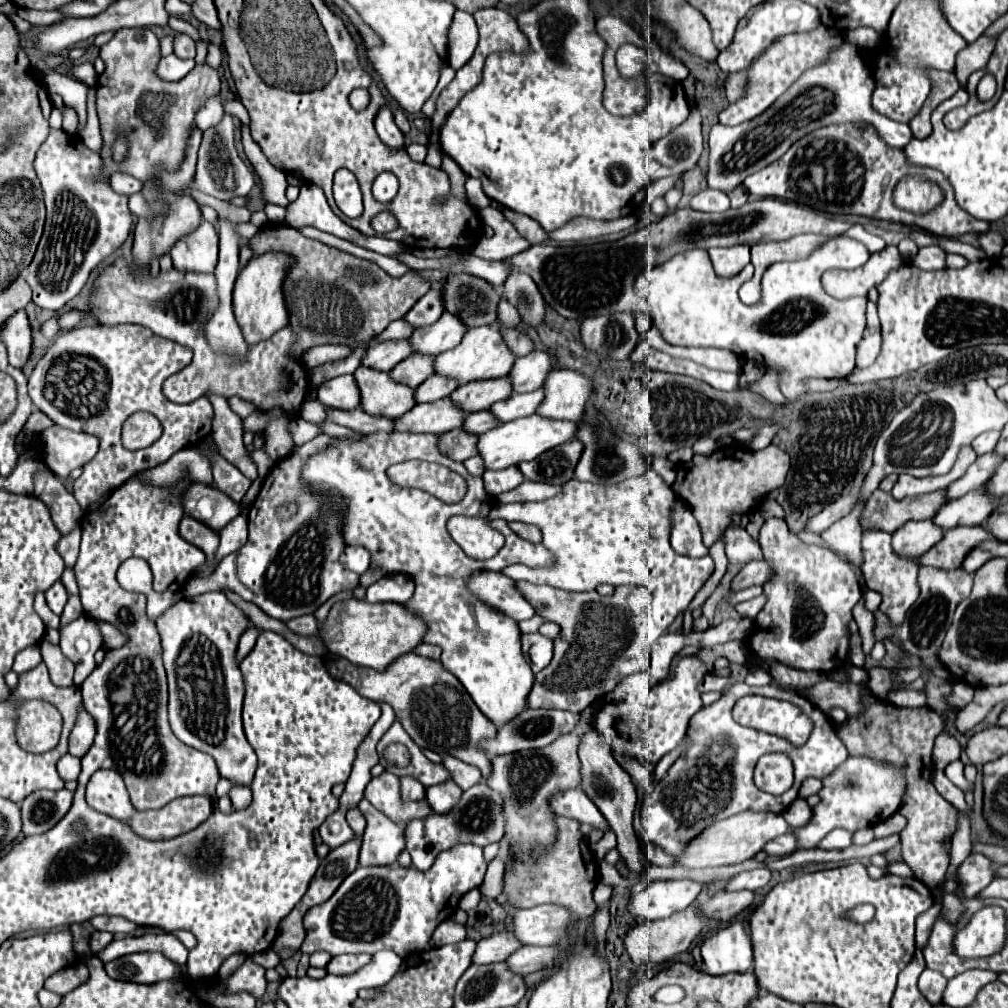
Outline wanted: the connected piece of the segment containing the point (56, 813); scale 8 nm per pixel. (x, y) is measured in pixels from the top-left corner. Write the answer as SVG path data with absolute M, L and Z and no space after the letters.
M35 791L21 803L23 835L39 835L53 829L71 809L73 791Z

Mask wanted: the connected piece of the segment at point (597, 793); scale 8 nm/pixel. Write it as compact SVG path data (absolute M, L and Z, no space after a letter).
M587 731L581 737L579 743L579 761L581 761L581 789L585 791L585 795L597 805L597 809L603 813L603 817L607 819L609 827L615 831L617 835L617 851L621 855L621 859L627 863L627 869L631 875L641 875L647 869L647 859L641 851L641 843L637 841L637 835L633 831L633 811L637 805L637 791L631 783L629 773L615 761L611 747L603 741L603 737L597 731Z

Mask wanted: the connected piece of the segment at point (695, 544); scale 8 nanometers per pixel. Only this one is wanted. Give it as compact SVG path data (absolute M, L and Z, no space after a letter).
M675 499L675 507L671 507L671 547L689 557L703 557L709 553L701 543L701 531L695 517L679 499Z

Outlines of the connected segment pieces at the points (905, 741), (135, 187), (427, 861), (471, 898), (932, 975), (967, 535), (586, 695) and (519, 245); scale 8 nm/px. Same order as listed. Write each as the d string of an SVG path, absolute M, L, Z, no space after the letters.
M869 699L867 709L849 719L847 727L837 727L841 741L845 743L851 755L869 755L877 761L895 763L905 767L907 775L907 793L903 797L899 813L907 817L907 827L899 833L903 847L903 861L913 869L915 877L929 887L937 887L945 877L949 867L949 849L947 841L955 835L959 827L959 811L945 801L931 783L933 763L931 749L935 737L943 731L941 715L919 709L901 709L879 699Z
M113 173L111 175L111 187L115 187L117 193L123 193L123 195L133 195L141 189L141 181L131 177L131 175L125 175L125 173Z
M485 783L473 785L473 789L467 789L461 797L461 803L457 809L453 809L447 815L431 813L425 819L415 819L407 823L405 827L405 839L407 839L407 851L411 853L413 867L419 871L431 869L435 857L461 843L473 843L479 847L485 847L489 843L501 841L503 837L503 815L501 815L501 797L493 789L489 789Z
M473 889L466 893L459 901L458 908L469 911L471 909L475 909L477 907L479 901L481 900L481 892L479 889Z
M925 969L919 977L919 991L925 995L925 999L931 1005L943 1003L945 987L947 987L947 979L941 973L933 971L933 969Z
M981 525L949 529L945 533L943 541L933 545L925 555L919 557L919 563L941 567L941 569L959 567L963 563L963 559L967 557L967 553L971 549L975 549L975 545L979 545L987 539L991 539L991 533Z
M517 581L519 593L531 601L533 609L545 617L547 621L555 621L561 627L561 633L553 639L555 653L551 663L535 675L535 685L527 697L527 703L531 709L567 709L581 713L585 707L589 707L595 699L603 697L605 693L613 691L619 681L625 677L647 671L649 667L649 651L653 641L665 633L665 629L659 629L651 617L651 593L647 589L637 585L621 585L615 587L613 595L599 595L597 591L591 593L567 593L567 591L553 591L549 585L533 585L527 581Z
M485 207L479 211L481 219L485 225L493 227L495 235L491 239L481 237L479 243L471 249L473 255L481 259L491 259L491 261L501 261L513 255L519 255L531 247L531 243L519 235L515 225L495 207Z

